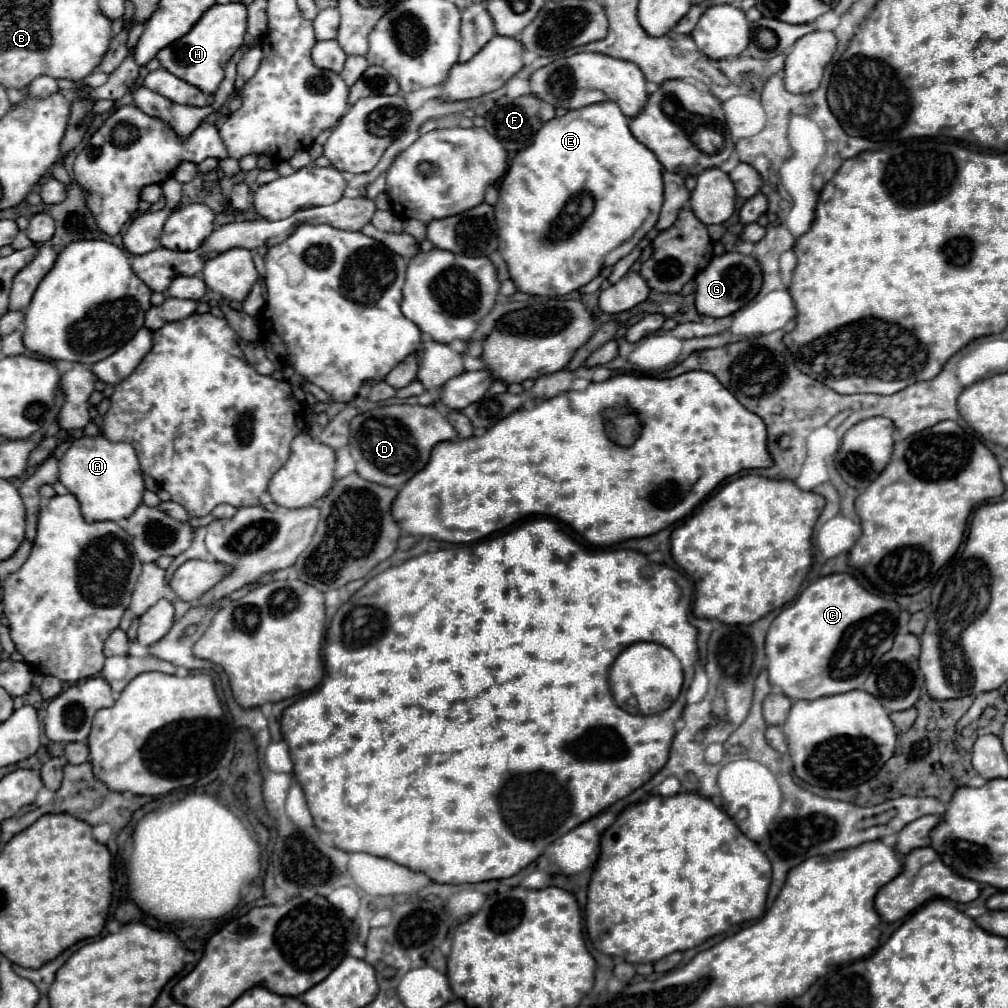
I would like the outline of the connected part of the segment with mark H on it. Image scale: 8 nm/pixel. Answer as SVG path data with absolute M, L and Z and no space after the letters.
M226 3L210 7L202 19L182 39L174 41L158 53L158 59L166 71L198 87L202 93L216 93L224 79L224 65L230 61L234 51L244 43L246 37L246 5Z

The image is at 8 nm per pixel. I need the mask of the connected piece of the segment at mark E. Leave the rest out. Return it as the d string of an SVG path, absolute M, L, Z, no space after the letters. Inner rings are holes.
M614 101L588 107L592 109L568 111L544 123L534 143L512 159L502 179L500 201L494 205L500 241L498 251L508 265L510 279L522 293L556 297L584 287L602 267L614 265L634 249L622 245L636 235L652 211L660 211L662 207L662 165L656 155L634 139L626 115ZM586 195L594 203L592 213L588 217L578 217L578 205Z

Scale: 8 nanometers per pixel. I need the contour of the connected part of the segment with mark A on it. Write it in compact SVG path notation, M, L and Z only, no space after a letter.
M104 435L80 437L58 461L60 483L80 501L82 517L92 521L120 521L142 503L144 479L138 457L128 443L112 443Z

